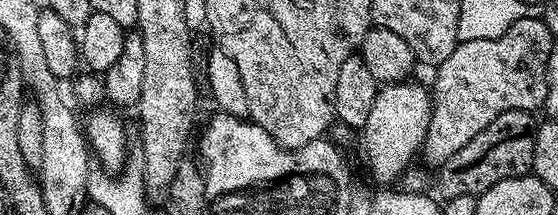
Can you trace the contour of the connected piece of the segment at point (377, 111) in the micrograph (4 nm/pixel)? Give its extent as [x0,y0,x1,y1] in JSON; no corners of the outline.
[362,79,432,185]

